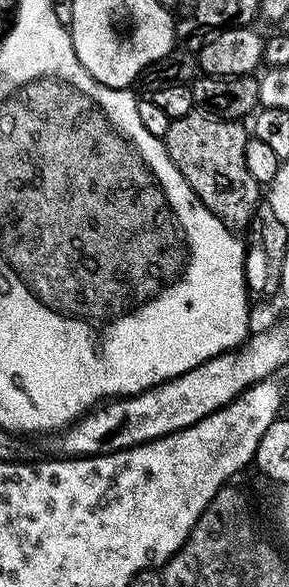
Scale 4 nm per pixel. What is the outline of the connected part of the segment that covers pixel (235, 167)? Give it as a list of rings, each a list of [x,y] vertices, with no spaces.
[[[197,109],[187,117],[172,120],[163,138],[175,169],[183,173],[187,185],[191,185],[201,204],[218,215],[230,229],[244,228],[263,199],[262,188],[247,169],[244,156],[250,138],[244,122],[219,119]]]

